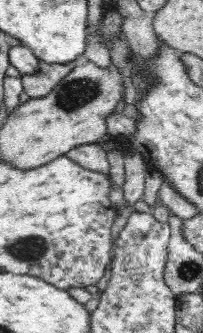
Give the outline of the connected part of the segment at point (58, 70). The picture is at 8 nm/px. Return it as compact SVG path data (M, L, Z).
M38 59L37 70L21 76L23 90L30 97L46 96L62 78L66 78L71 70L76 68L76 61L66 64L48 63Z

